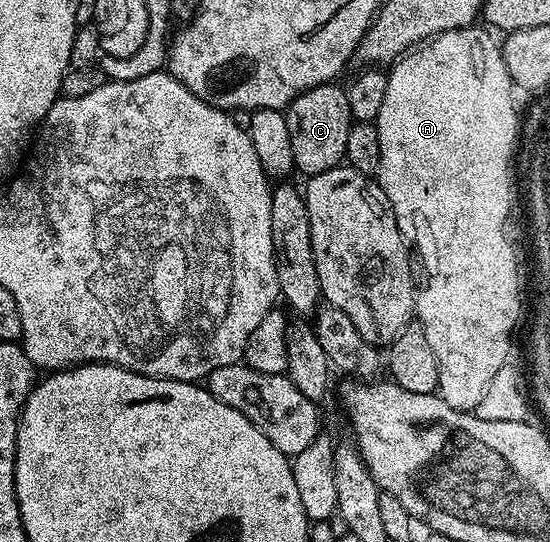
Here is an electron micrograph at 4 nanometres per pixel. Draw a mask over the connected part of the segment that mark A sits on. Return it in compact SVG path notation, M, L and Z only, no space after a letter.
M484 26L460 27L454 31L442 31L432 39L420 44L416 49L392 64L388 72L387 93L383 96L383 109L379 109L377 118L377 132L379 133L379 165L375 181L387 193L387 201L391 201L391 209L395 213L395 221L399 225L402 235L421 254L421 263L425 266L425 275L429 280L425 288L420 288L415 299L415 315L425 326L427 342L431 345L431 353L435 353L435 361L439 365L441 385L439 394L447 405L460 411L472 412L479 405L484 391L491 384L495 373L507 363L509 355L509 334L521 315L521 301L523 294L514 283L513 255L510 254L509 244L502 235L502 223L505 220L506 207L508 207L508 183L506 183L505 170L509 157L509 148L514 142L514 122L512 104L515 102L515 91L510 87L508 69L501 65L497 51L493 47L494 36Z

